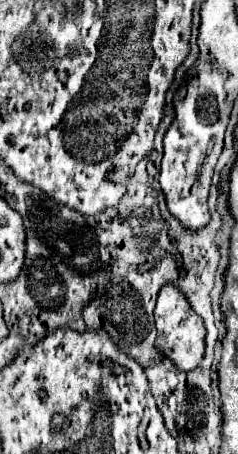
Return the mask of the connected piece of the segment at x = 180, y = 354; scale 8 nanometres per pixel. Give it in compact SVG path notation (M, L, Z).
M166 283L160 293L158 293L158 301L156 301L156 309L154 309L154 317L156 317L156 329L158 329L158 337L156 337L156 345L158 349L180 369L180 371L190 371L194 369L202 357L204 357L204 337L206 337L206 327L204 327L204 319L192 309L192 305L188 303L186 295L172 283Z

